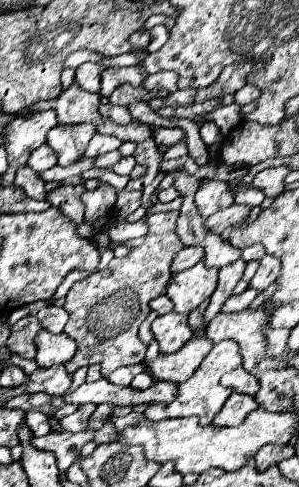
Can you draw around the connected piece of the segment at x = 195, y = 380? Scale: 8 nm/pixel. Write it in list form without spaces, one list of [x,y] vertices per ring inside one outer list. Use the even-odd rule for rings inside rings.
[[[225,339],[221,343],[217,343],[211,353],[203,359],[203,365],[195,371],[195,377],[191,377],[191,381],[183,381],[183,385],[179,387],[179,397],[171,403],[171,405],[151,405],[145,415],[149,419],[167,419],[167,417],[189,417],[189,415],[197,415],[201,426],[212,424],[213,417],[221,411],[223,403],[227,401],[227,397],[233,393],[229,387],[221,385],[221,377],[227,371],[233,371],[241,367],[241,357],[239,357],[239,347],[235,341]],[[207,421],[207,423],[205,423]]]

